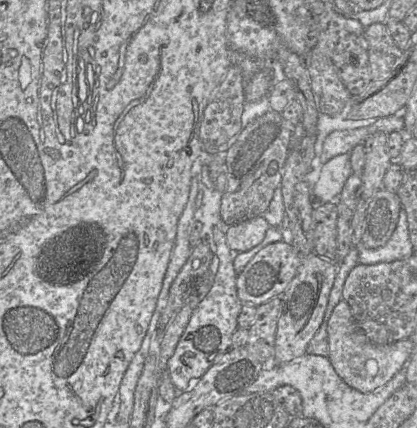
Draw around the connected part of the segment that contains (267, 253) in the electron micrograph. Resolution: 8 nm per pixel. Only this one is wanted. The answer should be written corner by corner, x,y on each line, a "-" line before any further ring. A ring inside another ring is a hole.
280,241
265,246
237,274
237,295
242,304
260,306
281,295
295,277
301,261
302,256
292,243

